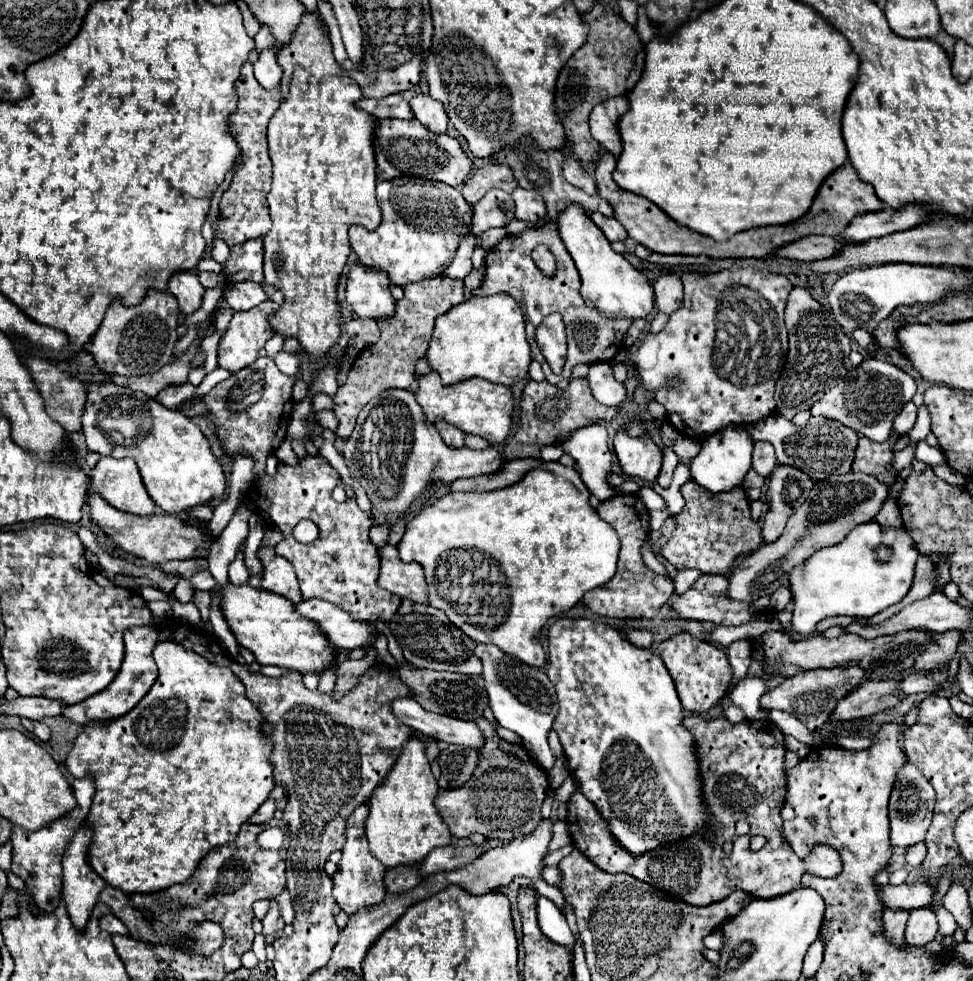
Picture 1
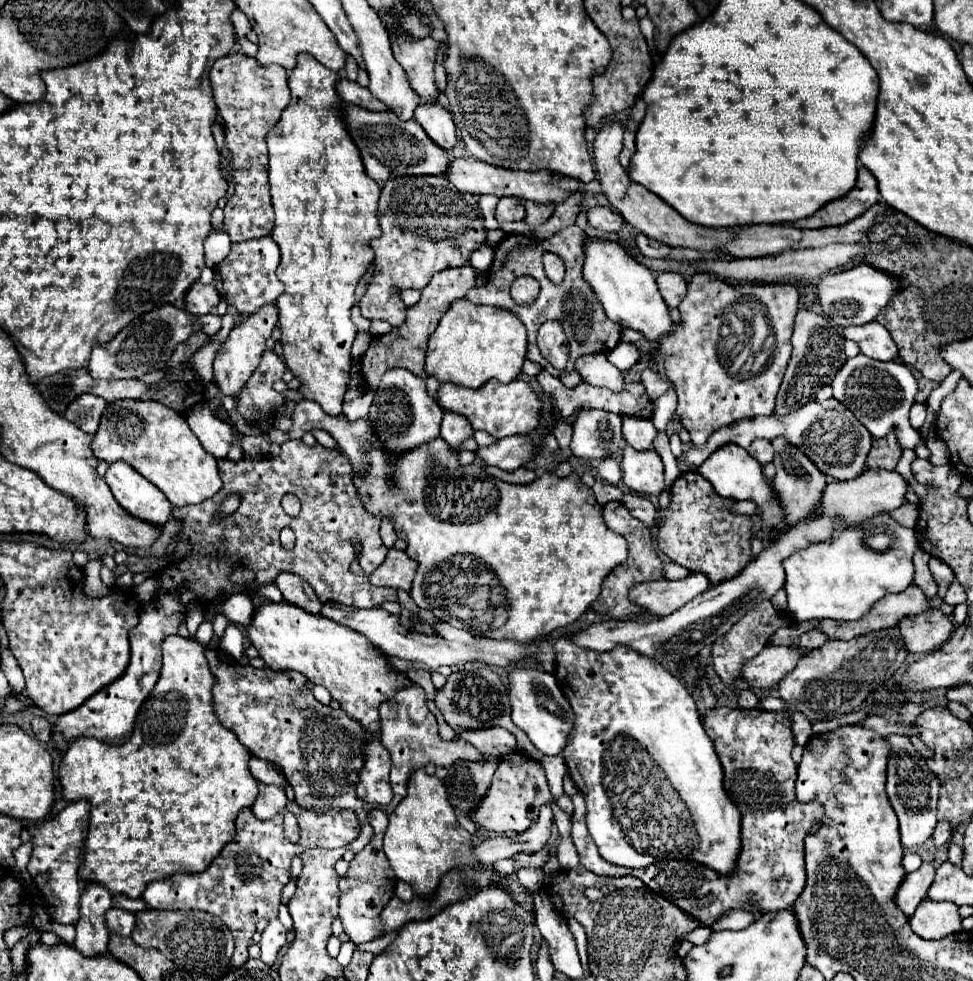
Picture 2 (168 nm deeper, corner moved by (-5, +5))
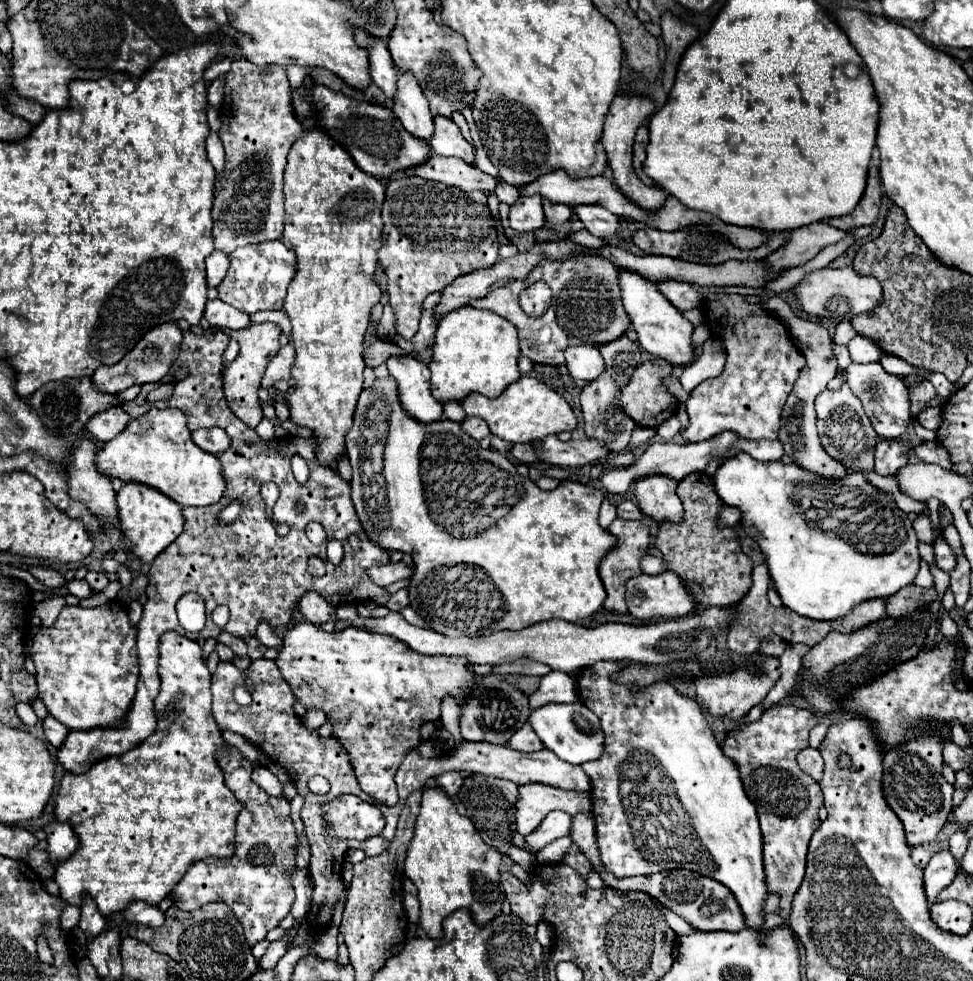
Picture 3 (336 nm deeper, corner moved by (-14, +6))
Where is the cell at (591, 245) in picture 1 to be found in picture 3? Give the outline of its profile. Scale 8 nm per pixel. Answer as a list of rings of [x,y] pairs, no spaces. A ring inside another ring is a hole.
[[[620,272],[620,288],[622,288],[622,302],[624,308],[638,332],[640,348],[648,354],[654,354],[666,360],[672,366],[688,366],[694,362],[694,346],[692,346],[692,332],[694,326],[682,316],[678,308],[674,308],[656,288],[654,282],[634,274],[634,272]]]

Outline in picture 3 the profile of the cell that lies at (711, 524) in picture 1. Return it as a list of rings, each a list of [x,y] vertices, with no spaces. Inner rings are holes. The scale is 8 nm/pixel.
[[[696,472],[678,484],[676,494],[684,504],[684,522],[662,524],[654,548],[658,548],[666,560],[666,570],[680,576],[682,582],[686,580],[684,586],[694,596],[694,614],[700,614],[710,606],[732,608],[752,586],[752,560],[742,552],[732,528],[716,526],[722,502],[714,490],[714,482],[706,472]]]

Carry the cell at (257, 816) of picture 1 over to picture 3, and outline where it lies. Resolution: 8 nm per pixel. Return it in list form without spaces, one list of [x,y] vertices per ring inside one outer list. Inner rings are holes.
[[[256,766],[252,770],[252,780],[268,794],[268,796],[282,796],[282,784],[280,780],[266,768],[266,766]]]

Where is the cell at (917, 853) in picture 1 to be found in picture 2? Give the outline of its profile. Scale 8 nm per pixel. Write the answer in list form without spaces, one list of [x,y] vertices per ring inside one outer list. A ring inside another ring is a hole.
[[[941,821],[941,823],[935,827],[935,831],[933,831],[933,837],[931,837],[931,839],[933,839],[933,845],[935,845],[935,847],[941,847],[941,845],[945,845],[945,843],[949,841],[951,833],[953,833],[951,825]]]

